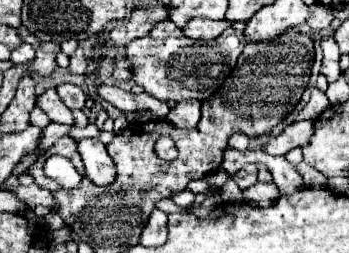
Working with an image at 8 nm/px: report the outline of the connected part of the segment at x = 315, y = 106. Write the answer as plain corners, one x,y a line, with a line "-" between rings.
314,88
314,90
312,90
312,96
310,96
310,102
308,102
308,104
304,106
304,110
296,116
296,122
298,122
298,120
306,120
306,118
310,118
310,116
320,116
328,106
330,106
330,102
328,102
326,94
320,92
318,88

